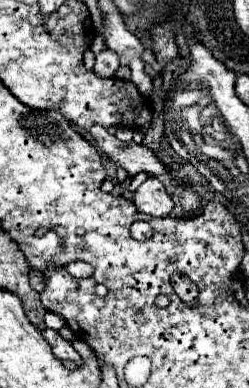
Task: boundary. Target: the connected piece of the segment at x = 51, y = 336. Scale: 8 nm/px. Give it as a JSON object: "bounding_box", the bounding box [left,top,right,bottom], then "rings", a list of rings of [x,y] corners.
{"bounding_box":[43,330,83,366],"rings":[[[43,330],[43,336],[45,336],[45,340],[51,344],[53,354],[55,354],[59,360],[71,360],[71,362],[75,362],[77,366],[83,366],[83,358],[73,350],[71,342],[67,342],[67,340],[63,340],[63,338],[59,336],[57,330]]]}

